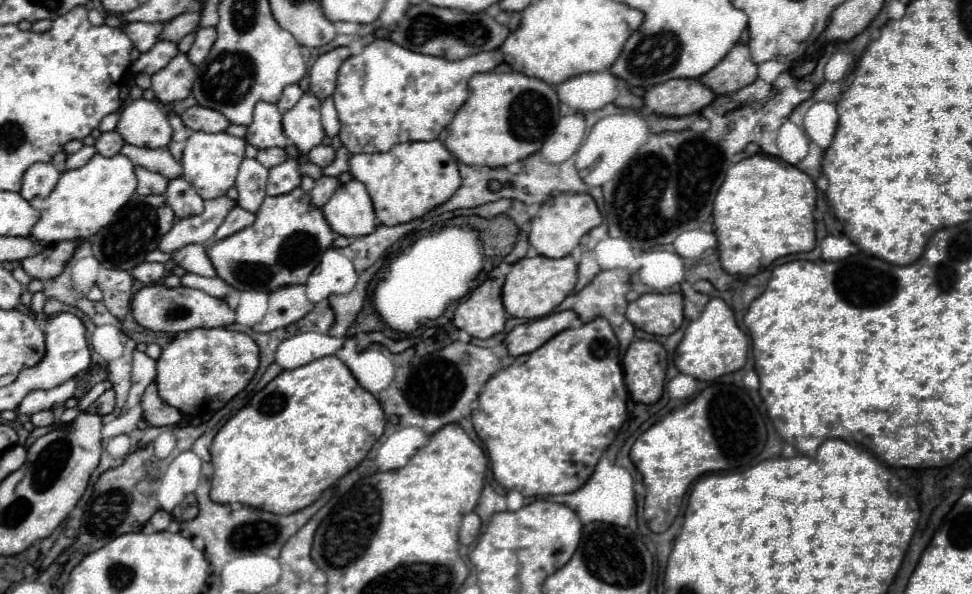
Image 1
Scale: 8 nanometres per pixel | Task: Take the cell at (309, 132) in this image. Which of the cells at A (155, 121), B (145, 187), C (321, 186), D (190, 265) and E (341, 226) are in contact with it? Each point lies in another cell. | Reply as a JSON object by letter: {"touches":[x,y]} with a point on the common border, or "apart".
{"A":"apart","B":"apart","C":"apart","D":"apart","E":"apart"}

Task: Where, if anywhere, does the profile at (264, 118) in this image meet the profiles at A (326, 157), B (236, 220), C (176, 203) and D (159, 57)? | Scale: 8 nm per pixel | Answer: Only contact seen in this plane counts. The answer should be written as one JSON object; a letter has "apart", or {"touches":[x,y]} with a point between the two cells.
{"A":"apart","B":"apart","C":"apart","D":"apart"}

